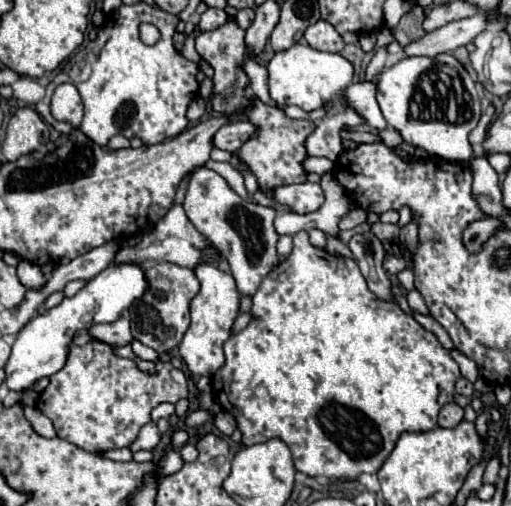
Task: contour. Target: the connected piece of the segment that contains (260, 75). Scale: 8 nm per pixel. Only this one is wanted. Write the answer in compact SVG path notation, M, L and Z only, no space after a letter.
M246 54L244 70L246 70L248 78L250 78L250 88L252 88L252 92L254 92L262 102L276 106L276 102L274 102L274 100L270 98L270 94L268 94L268 84L266 84L268 72L266 72L266 66L258 64L254 54Z

